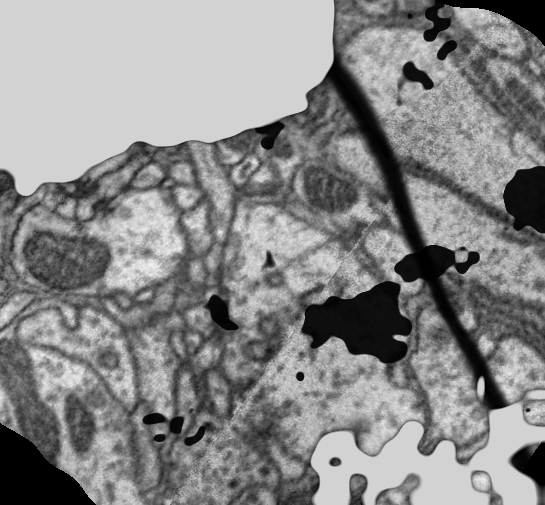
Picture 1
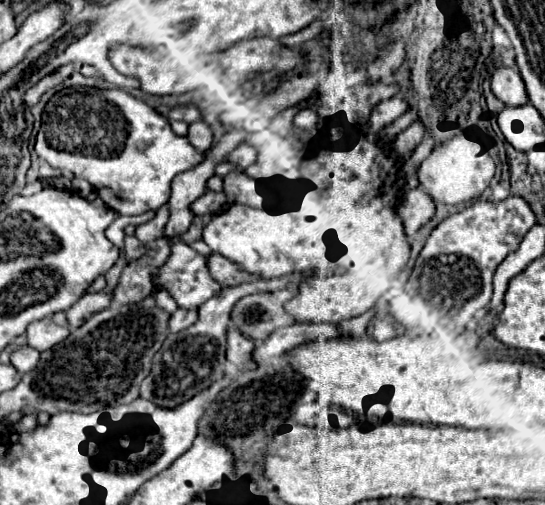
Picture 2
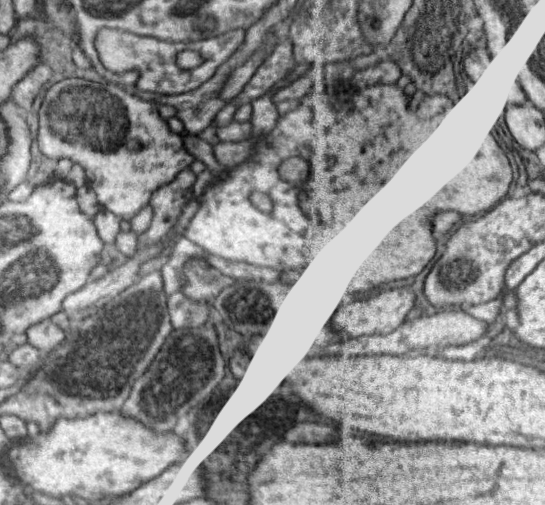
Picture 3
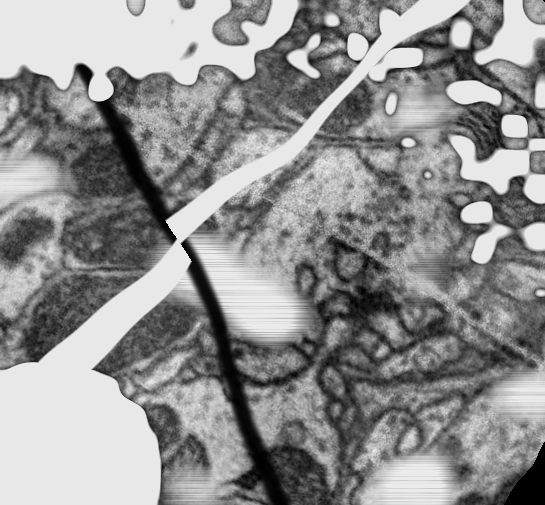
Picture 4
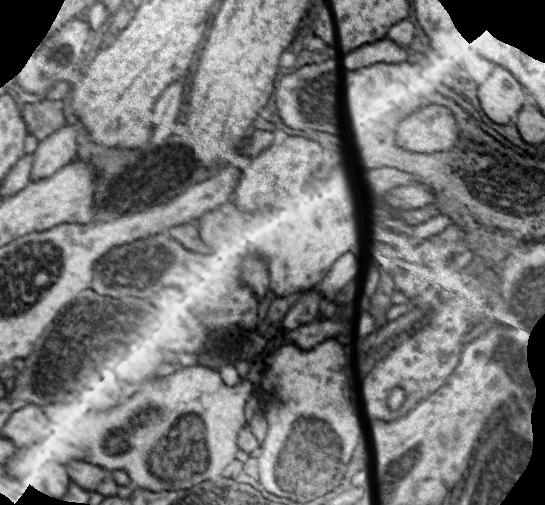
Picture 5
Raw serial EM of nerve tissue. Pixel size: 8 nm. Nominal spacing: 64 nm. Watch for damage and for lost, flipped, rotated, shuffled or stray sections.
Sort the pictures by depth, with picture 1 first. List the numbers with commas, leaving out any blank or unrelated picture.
1, 3, 4, 2, 5

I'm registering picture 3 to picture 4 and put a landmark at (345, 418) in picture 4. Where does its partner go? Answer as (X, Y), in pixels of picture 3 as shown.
(174, 115)

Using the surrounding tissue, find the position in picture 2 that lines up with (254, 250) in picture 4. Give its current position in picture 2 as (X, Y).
(270, 260)

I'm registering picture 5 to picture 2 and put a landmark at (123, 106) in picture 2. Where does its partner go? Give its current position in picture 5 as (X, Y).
(348, 433)

